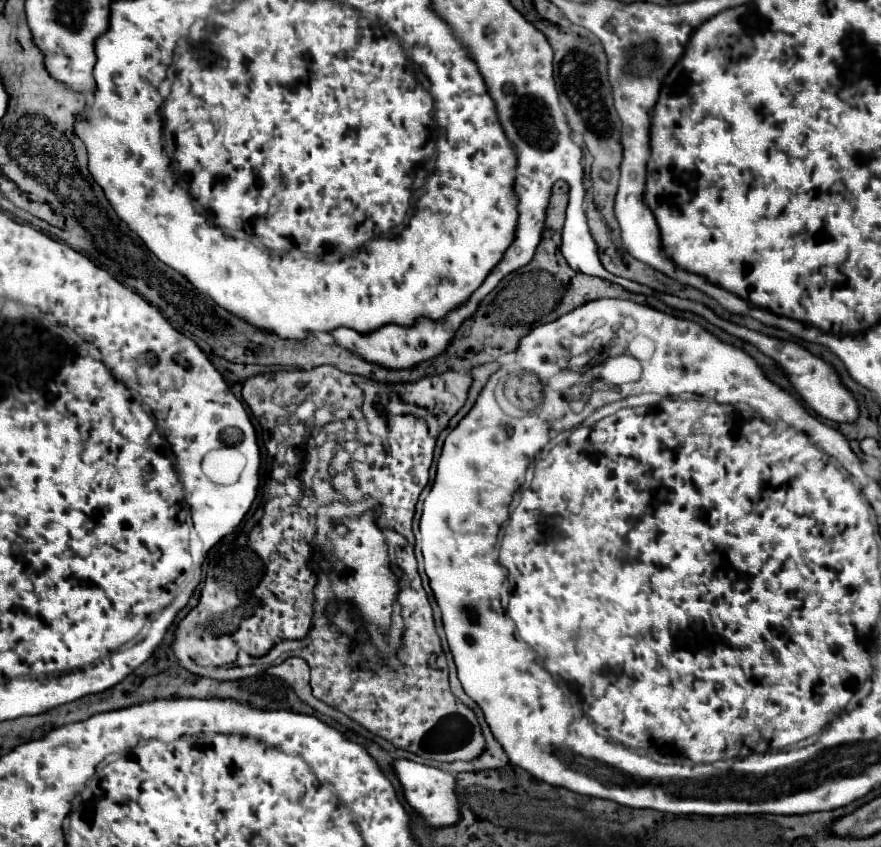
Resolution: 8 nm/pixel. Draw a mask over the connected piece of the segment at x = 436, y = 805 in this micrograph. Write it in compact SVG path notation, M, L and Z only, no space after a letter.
M394 759L392 761L394 773L402 785L402 793L406 803L434 829L440 827L452 827L460 821L460 803L456 795L456 777L450 773L444 773L436 767L420 765L410 759Z

